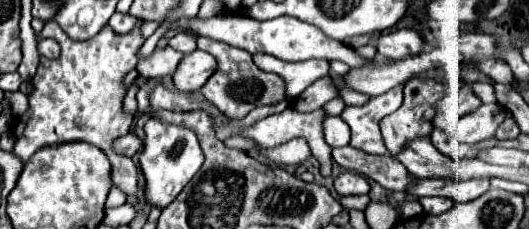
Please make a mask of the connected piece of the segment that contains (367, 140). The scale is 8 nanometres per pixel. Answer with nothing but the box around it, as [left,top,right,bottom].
[341,86,403,155]

